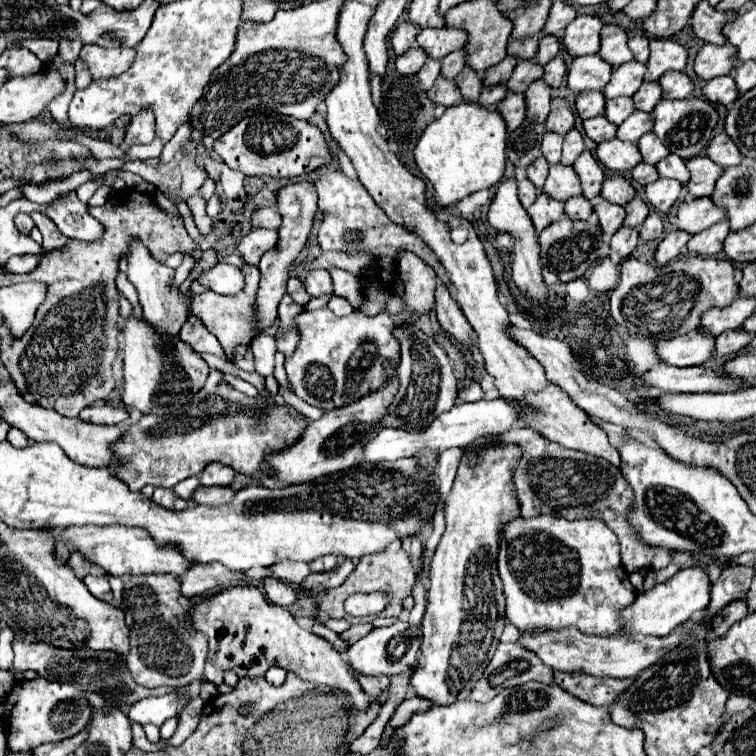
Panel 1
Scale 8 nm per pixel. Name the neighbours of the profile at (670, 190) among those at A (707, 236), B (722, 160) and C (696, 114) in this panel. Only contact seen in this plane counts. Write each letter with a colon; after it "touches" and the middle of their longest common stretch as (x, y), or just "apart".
A: apart
B: apart
C: apart

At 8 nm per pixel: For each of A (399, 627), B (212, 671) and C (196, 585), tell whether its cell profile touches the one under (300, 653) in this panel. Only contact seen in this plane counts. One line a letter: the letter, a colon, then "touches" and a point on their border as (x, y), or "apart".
A: touches (345, 659)
B: touches (215, 663)
C: touches (224, 588)

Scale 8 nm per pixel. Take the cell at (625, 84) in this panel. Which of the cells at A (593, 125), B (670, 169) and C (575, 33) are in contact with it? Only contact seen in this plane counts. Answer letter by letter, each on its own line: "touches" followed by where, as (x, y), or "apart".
A: apart
B: apart
C: apart

